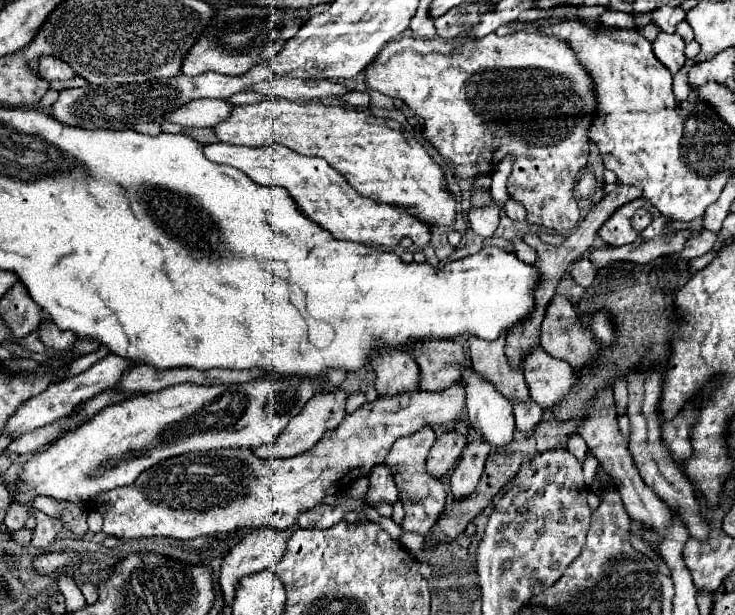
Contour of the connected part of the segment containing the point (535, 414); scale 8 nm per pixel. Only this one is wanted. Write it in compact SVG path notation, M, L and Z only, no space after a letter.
M529 402L527 406L513 404L513 414L515 414L517 430L525 436L533 436L539 428L541 418L543 418L543 410L535 402Z

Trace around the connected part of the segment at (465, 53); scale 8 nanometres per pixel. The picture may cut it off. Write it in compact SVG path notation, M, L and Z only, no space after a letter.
M487 34L483 38L453 38L453 40L441 40L441 38L401 38L401 40L391 40L379 56L365 68L365 84L371 90L377 90L389 98L401 98L423 122L423 136L435 146L435 150L449 160L459 176L475 176L475 174L487 174L493 172L495 164L503 160L505 154L515 154L515 166L513 172L507 180L507 190L509 196L517 202L523 204L527 212L527 222L555 228L555 230L571 230L579 222L579 208L573 198L573 186L575 186L575 174L587 164L589 156L589 138L587 138L587 126L591 122L591 78L587 78L587 72L579 62L575 62L575 54L571 54L571 48L559 40L559 38L547 38L541 34L519 34L519 38L511 36L497 36L497 34Z

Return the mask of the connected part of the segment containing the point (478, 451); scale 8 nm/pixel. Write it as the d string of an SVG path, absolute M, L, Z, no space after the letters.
M479 440L469 444L469 448L465 448L457 468L453 470L453 474L449 478L451 492L453 492L455 500L465 500L475 490L487 456L489 456L489 450Z

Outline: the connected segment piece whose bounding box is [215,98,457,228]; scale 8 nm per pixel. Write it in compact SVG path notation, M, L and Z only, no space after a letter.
M267 98L259 104L235 106L231 118L215 128L217 140L227 144L243 144L243 146L269 146L283 144L297 154L319 156L325 158L335 170L339 170L347 182L365 198L371 198L379 204L393 204L401 210L415 210L415 216L427 226L453 226L455 224L455 204L457 198L449 192L447 178L443 168L427 154L427 150L417 142L417 138L407 132L393 120L367 116L361 110L327 106L323 102L287 102L281 98Z

